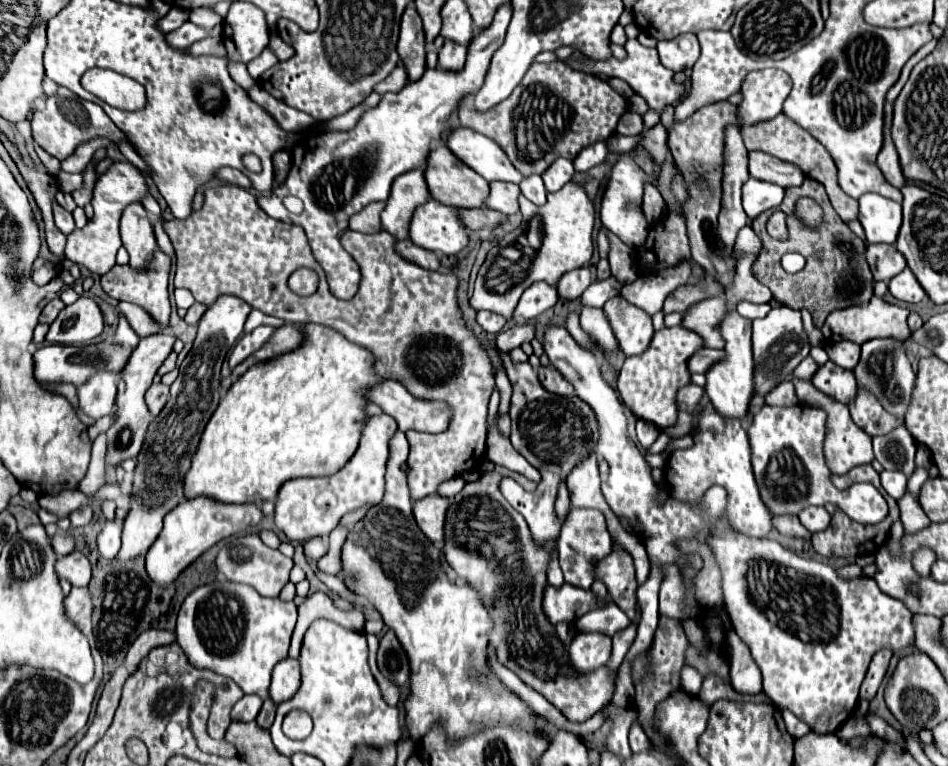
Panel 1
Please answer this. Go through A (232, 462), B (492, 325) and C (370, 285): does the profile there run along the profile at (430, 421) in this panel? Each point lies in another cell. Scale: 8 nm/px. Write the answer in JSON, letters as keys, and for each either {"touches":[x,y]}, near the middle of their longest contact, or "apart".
{"A":{"touches":[371,388]},"B":"apart","C":{"touches":[424,399]}}

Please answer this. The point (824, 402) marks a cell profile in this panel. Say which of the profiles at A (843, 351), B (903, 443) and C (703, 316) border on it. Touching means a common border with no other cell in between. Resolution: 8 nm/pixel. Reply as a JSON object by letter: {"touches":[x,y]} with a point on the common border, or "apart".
{"A":"apart","B":{"touches":[872,449]},"C":"apart"}

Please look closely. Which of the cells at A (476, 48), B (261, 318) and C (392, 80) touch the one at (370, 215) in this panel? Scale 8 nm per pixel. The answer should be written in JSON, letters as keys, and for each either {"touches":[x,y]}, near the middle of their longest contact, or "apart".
{"A":{"touches":[362,210]},"B":"apart","C":"apart"}

